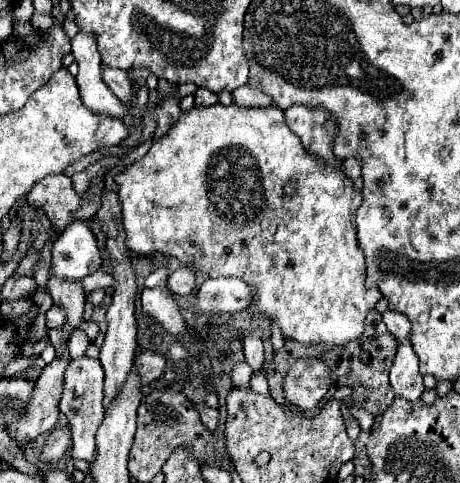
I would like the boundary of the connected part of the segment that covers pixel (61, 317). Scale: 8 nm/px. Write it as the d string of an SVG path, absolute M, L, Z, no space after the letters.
M52 306L46 314L46 326L48 328L60 328L64 322L66 322L66 310L58 308L58 306Z

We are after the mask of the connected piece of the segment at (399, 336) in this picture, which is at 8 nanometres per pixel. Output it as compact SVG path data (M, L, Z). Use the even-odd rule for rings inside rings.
M386 310L382 314L384 318L384 324L388 326L388 330L392 332L392 336L398 340L398 342L404 342L408 340L410 336L410 320L398 312L392 312L392 310Z

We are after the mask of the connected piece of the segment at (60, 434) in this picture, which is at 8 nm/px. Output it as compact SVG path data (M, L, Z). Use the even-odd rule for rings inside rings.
M68 428L52 430L48 440L46 440L46 444L44 444L44 448L42 448L40 460L54 464L54 462L58 462L66 454L68 446L70 446L70 432L68 432Z

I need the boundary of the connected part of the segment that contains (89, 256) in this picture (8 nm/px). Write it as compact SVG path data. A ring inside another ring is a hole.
M74 220L54 242L52 274L66 280L82 280L102 266L98 240L86 222Z

